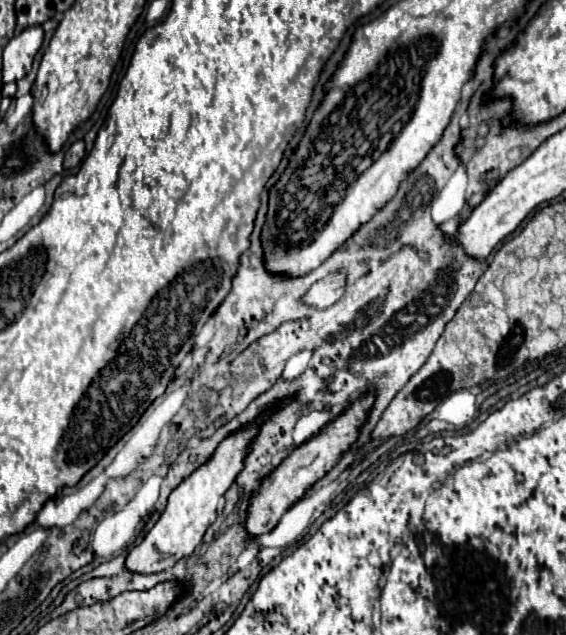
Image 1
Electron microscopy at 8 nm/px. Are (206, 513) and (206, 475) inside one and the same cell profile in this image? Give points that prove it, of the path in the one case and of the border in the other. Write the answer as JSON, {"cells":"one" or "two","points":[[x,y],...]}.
{"cells":"one","points":[[212,494]]}

